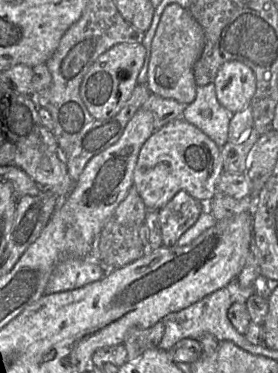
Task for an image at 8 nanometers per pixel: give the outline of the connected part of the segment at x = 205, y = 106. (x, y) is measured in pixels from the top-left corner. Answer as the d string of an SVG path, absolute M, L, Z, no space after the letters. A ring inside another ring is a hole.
M210 83L197 86L195 99L186 106L181 117L199 128L221 148L228 142L229 122L233 114L219 103L214 83Z

